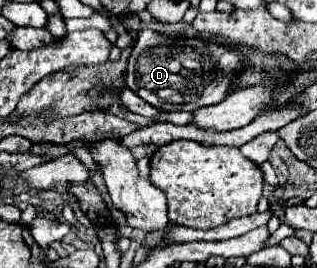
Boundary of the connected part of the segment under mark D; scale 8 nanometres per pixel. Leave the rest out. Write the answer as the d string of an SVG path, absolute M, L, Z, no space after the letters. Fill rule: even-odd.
M149 28L133 32L131 36L135 42L127 62L125 84L159 110L193 112L195 108L217 104L229 94L229 84L241 70L235 52L219 44L191 38L169 38Z

